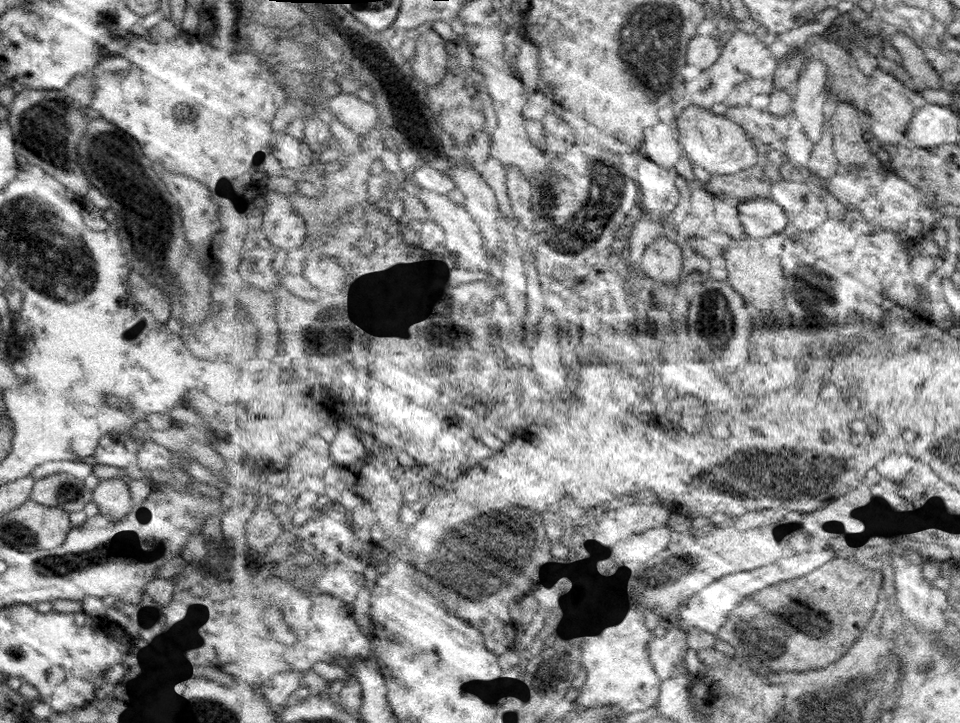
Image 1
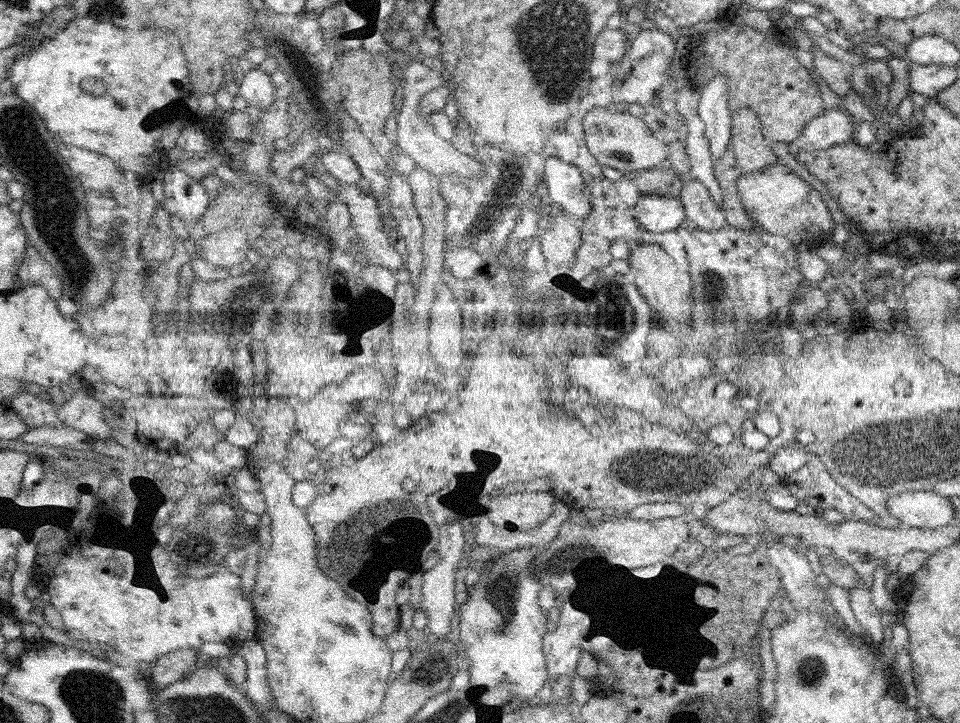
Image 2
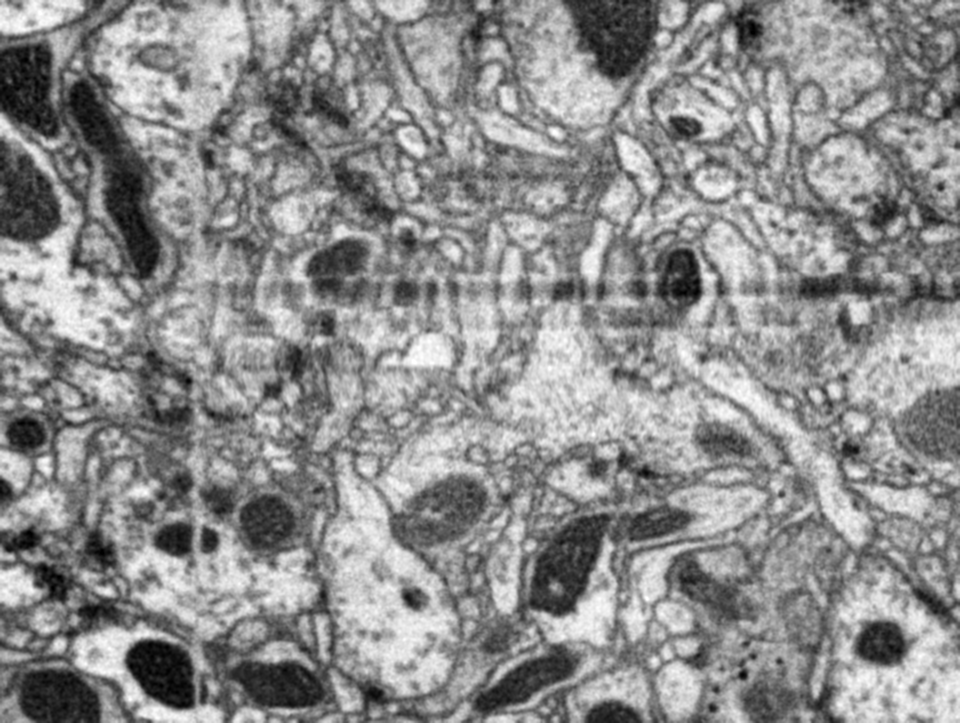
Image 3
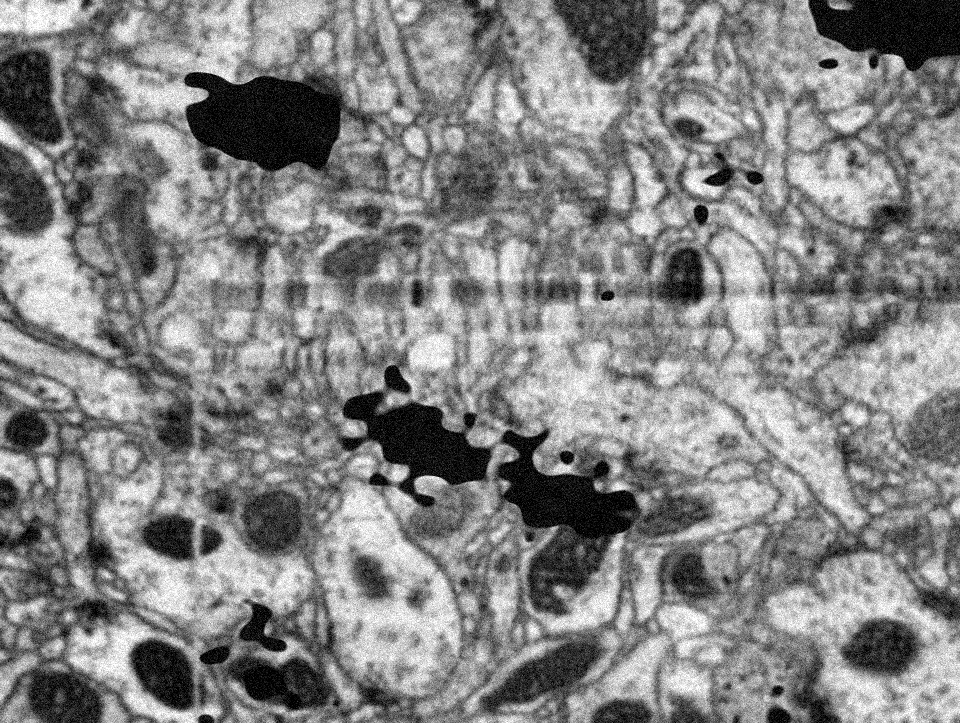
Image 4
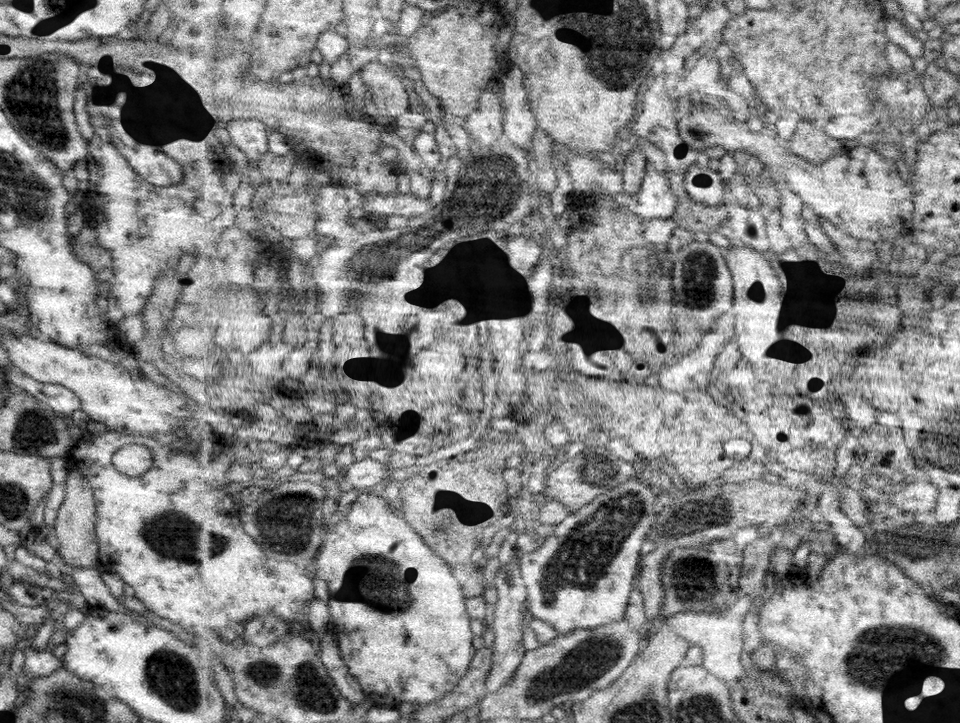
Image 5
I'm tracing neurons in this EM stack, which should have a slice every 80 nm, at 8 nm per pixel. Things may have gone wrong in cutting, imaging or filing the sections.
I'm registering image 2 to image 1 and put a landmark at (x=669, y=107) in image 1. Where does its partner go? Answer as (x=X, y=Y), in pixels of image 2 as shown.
(x=575, y=100)

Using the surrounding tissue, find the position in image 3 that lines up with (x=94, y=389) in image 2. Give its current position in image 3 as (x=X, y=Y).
(x=160, y=361)

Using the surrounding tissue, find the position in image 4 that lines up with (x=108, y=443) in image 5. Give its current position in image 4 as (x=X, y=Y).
(x=100, y=438)

